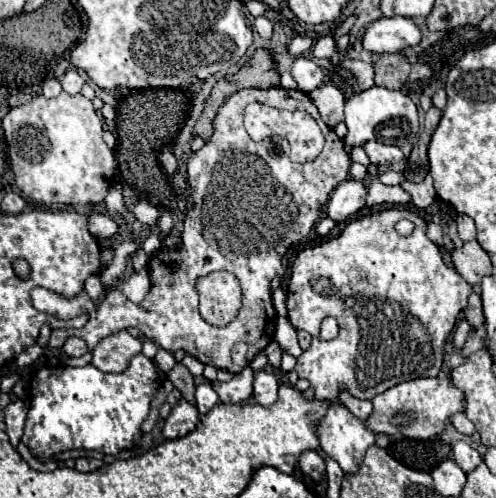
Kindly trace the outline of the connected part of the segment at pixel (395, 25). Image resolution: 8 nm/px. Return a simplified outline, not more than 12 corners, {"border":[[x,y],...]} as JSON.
{"border":[[382,17],[366,27],[362,47],[396,53],[420,43],[408,17]]}

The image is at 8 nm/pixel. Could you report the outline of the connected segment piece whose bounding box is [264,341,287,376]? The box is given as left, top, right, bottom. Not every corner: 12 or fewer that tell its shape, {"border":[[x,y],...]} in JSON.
{"border":[[272,341],[264,349],[268,355],[268,363],[278,369],[282,375],[286,376],[280,369],[280,347]]}

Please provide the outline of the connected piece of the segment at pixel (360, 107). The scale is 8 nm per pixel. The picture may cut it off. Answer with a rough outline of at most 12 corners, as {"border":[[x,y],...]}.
{"border":[[378,85],[346,101],[348,147],[418,139],[418,109]]}

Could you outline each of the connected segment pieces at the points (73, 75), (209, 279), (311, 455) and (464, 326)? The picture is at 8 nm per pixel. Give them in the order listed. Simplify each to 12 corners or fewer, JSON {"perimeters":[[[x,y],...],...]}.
{"perimeters":[[[72,67],[62,77],[70,95],[80,93],[86,79]],[[230,271],[198,279],[200,315],[222,327],[240,309]],[[312,449],[300,455],[298,465],[312,481],[326,471],[324,459]],[[466,319],[460,321],[453,334],[453,345],[462,349],[471,326]]]}

